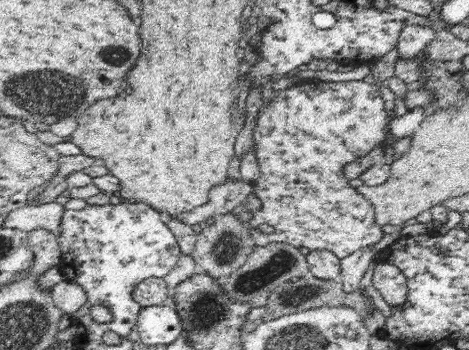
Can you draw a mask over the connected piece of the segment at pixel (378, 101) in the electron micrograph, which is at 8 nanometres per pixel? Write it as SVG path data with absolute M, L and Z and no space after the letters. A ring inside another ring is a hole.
M316 79L299 83L292 88L277 91L271 102L262 102L253 129L253 147L257 157L260 177L253 182L252 192L261 200L261 209L248 221L248 231L256 246L271 242L286 242L293 247L307 250L330 250L340 259L356 250L379 242L384 236L376 224L373 205L349 185L350 179L343 174L347 164L366 156L387 139L385 124L389 113L379 87L364 80L351 82L321 82ZM267 224L274 231L264 234L258 226Z

